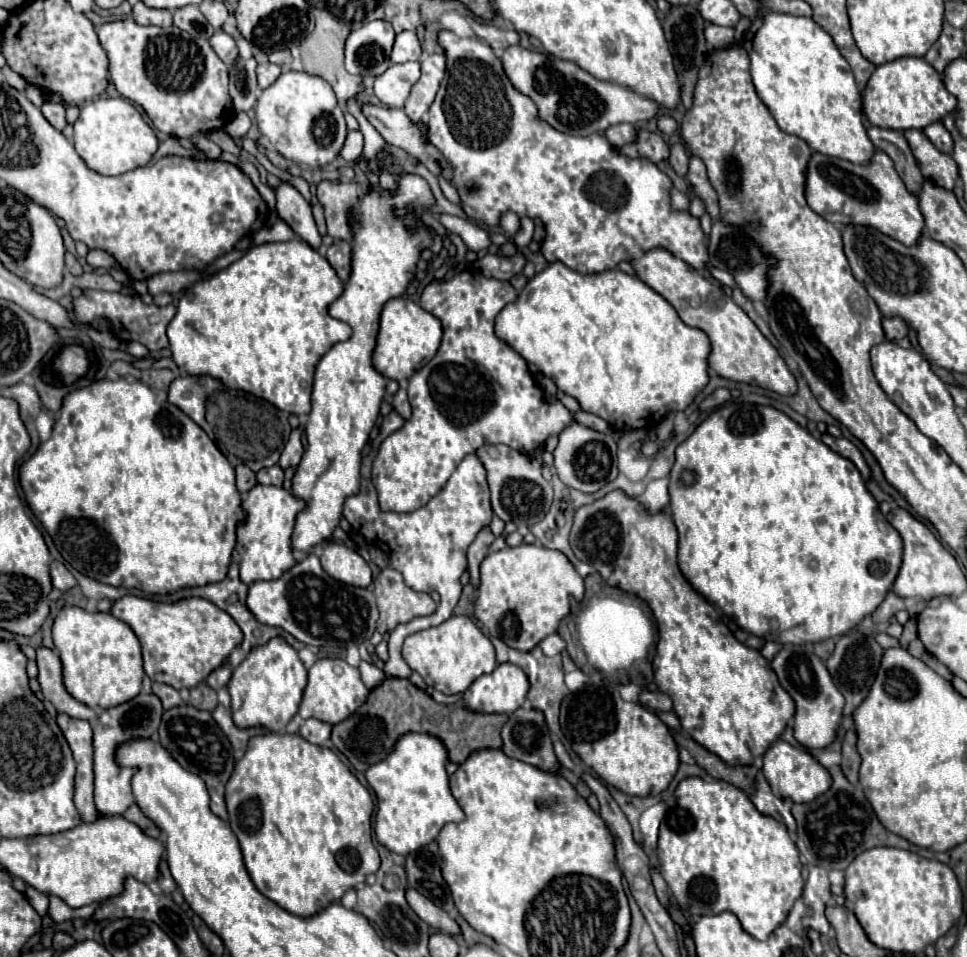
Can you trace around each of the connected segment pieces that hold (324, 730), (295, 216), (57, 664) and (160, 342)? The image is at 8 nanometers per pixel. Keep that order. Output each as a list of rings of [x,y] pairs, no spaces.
[[[305,719],[303,725],[299,727],[299,735],[313,745],[327,745],[331,733],[329,727],[331,727],[329,723],[323,723],[319,719]]]
[[[281,181],[275,189],[277,193],[277,213],[279,217],[311,247],[319,249],[321,235],[315,227],[315,219],[311,213],[311,205],[303,199],[303,195],[289,183]]]
[[[39,647],[37,649],[37,665],[39,665],[41,691],[43,691],[45,699],[51,701],[59,713],[65,713],[75,719],[87,719],[87,721],[97,717],[91,707],[73,699],[67,693],[67,689],[63,685],[63,677],[61,677],[61,661],[55,651]]]
[[[83,291],[79,299],[73,299],[75,303],[75,317],[81,323],[89,323],[95,317],[107,317],[113,325],[113,331],[119,339],[131,339],[141,345],[145,345],[149,351],[159,351],[169,347],[169,339],[165,335],[165,329],[169,321],[175,315],[175,307],[155,307],[155,305],[145,305],[137,295],[123,295],[123,293],[107,293],[107,291]]]

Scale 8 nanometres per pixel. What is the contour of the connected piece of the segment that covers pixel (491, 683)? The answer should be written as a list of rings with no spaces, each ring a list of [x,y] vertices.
[[[501,663],[493,673],[481,675],[463,693],[465,707],[477,713],[513,713],[529,691],[525,673],[513,663]]]

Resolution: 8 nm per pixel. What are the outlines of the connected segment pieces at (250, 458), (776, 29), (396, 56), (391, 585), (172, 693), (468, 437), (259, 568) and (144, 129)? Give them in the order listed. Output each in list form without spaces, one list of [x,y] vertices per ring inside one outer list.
[[[185,375],[173,379],[169,385],[167,401],[187,413],[215,441],[231,465],[243,463],[253,471],[271,467],[279,461],[285,441],[289,439],[291,427],[287,413],[279,411],[265,399],[239,389],[231,389],[211,375]]]
[[[767,13],[759,17],[751,29],[743,35],[743,49],[749,53],[751,59],[751,77],[757,89],[759,99],[767,105],[771,115],[775,117],[777,125],[791,135],[801,137],[807,145],[823,155],[839,157],[857,165],[867,165],[873,155],[875,147],[867,137],[863,125],[863,109],[861,109],[861,93],[855,85],[851,69],[839,49],[835,47],[831,35],[821,29],[811,17],[793,17],[785,13]]]
[[[403,31],[395,37],[391,63],[405,63],[405,61],[417,61],[421,57],[421,43],[417,39],[415,31]]]
[[[391,567],[383,569],[373,585],[379,607],[379,633],[391,633],[397,625],[409,623],[421,615],[431,615],[437,609],[437,603],[429,593],[419,593],[407,587],[403,575]]]
[[[153,683],[153,693],[161,699],[163,703],[163,709],[171,709],[171,707],[177,707],[181,705],[181,697],[179,697],[179,691],[173,689],[171,685],[165,685],[165,683]]]
[[[463,271],[463,273],[455,275],[455,277],[449,279],[449,281],[431,281],[431,283],[423,289],[423,293],[421,293],[421,303],[419,303],[419,305],[421,305],[425,311],[429,311],[431,315],[435,315],[437,319],[441,319],[441,323],[443,323],[443,341],[441,341],[441,347],[439,347],[437,355],[435,355],[429,363],[425,363],[425,365],[409,379],[407,395],[409,395],[409,403],[411,403],[411,409],[413,409],[411,417],[405,421],[405,425],[403,425],[401,429],[397,429],[395,433],[391,433],[391,435],[381,443],[379,453],[377,453],[377,457],[373,459],[373,477],[371,477],[371,481],[373,481],[375,489],[377,489],[379,507],[381,507],[383,511],[403,513],[403,511],[415,511],[415,509],[425,507],[427,501],[429,501],[431,497],[435,497],[435,495],[445,487],[445,483],[449,481],[449,477],[451,477],[451,473],[455,471],[455,467],[463,461],[463,457],[469,455],[469,453],[477,453],[477,449],[483,447],[483,445],[499,445],[499,443],[503,443],[503,445],[507,445],[507,447],[511,447],[511,449],[515,449],[515,451],[519,451],[519,453],[525,453],[525,455],[529,455],[529,457],[535,457],[535,453],[537,453],[539,449],[543,449],[545,441],[547,441],[551,435],[559,435],[565,427],[569,427],[571,423],[575,423],[573,413],[571,413],[561,401],[549,403],[549,401],[545,399],[543,391],[539,389],[539,385],[535,383],[533,375],[529,373],[527,361],[525,361],[513,347],[509,347],[505,341],[501,341],[501,339],[495,335],[493,325],[495,325],[497,313],[499,313],[507,303],[513,303],[513,301],[517,299],[517,295],[519,295],[519,293],[509,285],[509,281],[489,279],[489,277],[485,277],[485,275],[471,273],[471,271]]]
[[[255,485],[245,501],[245,523],[237,529],[237,553],[241,555],[241,579],[251,585],[255,581],[269,581],[283,577],[299,561],[295,559],[291,535],[297,513],[305,507],[303,499],[295,497],[293,491],[275,485]]]
[[[91,99],[83,103],[81,115],[75,121],[75,151],[89,169],[101,175],[121,175],[147,165],[151,155],[157,151],[157,143],[155,131],[127,99]]]

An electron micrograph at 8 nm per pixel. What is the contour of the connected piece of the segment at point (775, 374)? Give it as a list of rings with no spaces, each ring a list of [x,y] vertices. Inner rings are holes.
[[[651,249],[643,253],[639,259],[633,261],[633,267],[643,283],[647,283],[675,307],[683,323],[707,333],[711,341],[709,367],[719,377],[749,385],[753,385],[755,381],[755,385],[771,389],[779,395],[797,393],[797,379],[779,355],[779,351],[761,335],[757,325],[749,319],[749,315],[735,301],[731,301],[731,297],[727,297],[719,285],[709,283],[693,267],[673,257],[665,249]]]

